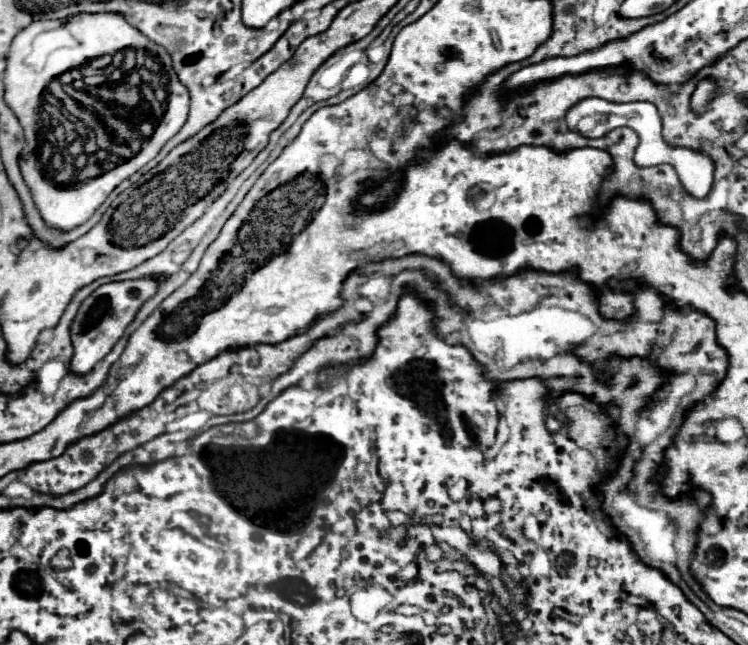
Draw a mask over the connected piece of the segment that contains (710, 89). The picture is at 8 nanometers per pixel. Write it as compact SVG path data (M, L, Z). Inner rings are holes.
M702 80L702 82L696 86L694 94L692 94L692 110L698 112L698 110L704 108L714 96L716 96L716 82L714 82L714 80Z

